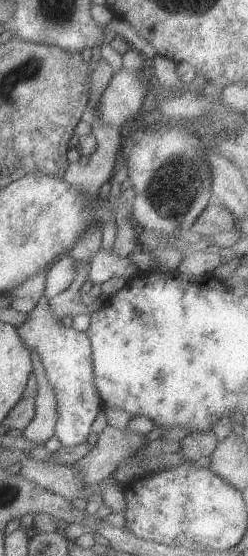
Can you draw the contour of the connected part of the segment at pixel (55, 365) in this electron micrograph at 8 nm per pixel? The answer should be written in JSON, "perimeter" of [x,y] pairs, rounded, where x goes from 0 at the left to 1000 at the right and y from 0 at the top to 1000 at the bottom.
{"perimeter":[[[177,532],[117,563],[117,574],[69,592],[109,626],[157,638],[222,703],[234,750],[218,782],[250,802],[310,802],[351,793],[375,757],[423,730],[375,685],[375,628],[351,599],[262,588],[250,577],[222,574],[198,549],[198,538]]]}

